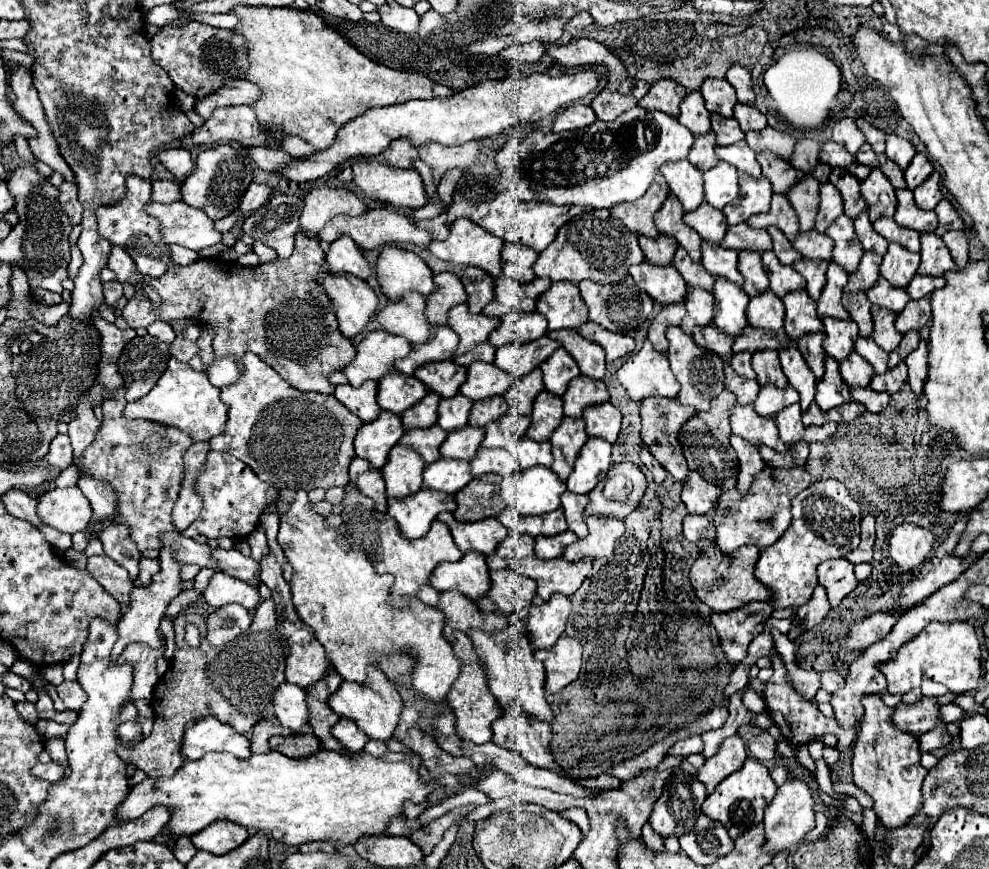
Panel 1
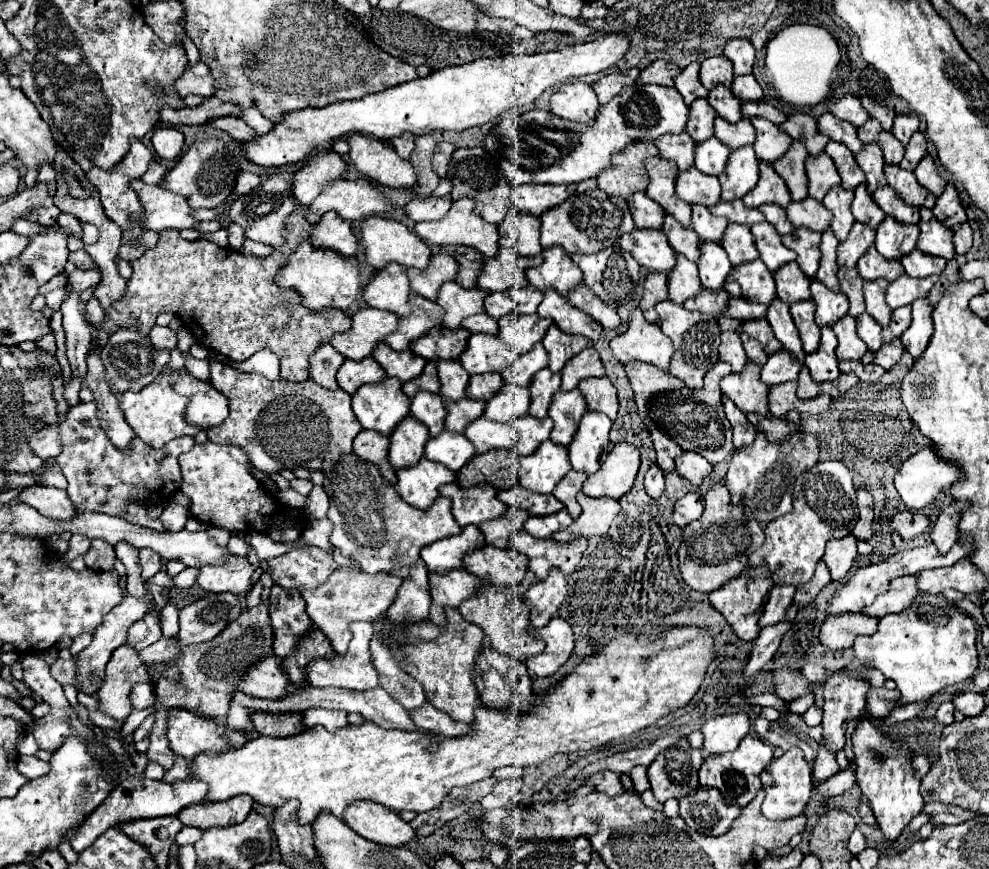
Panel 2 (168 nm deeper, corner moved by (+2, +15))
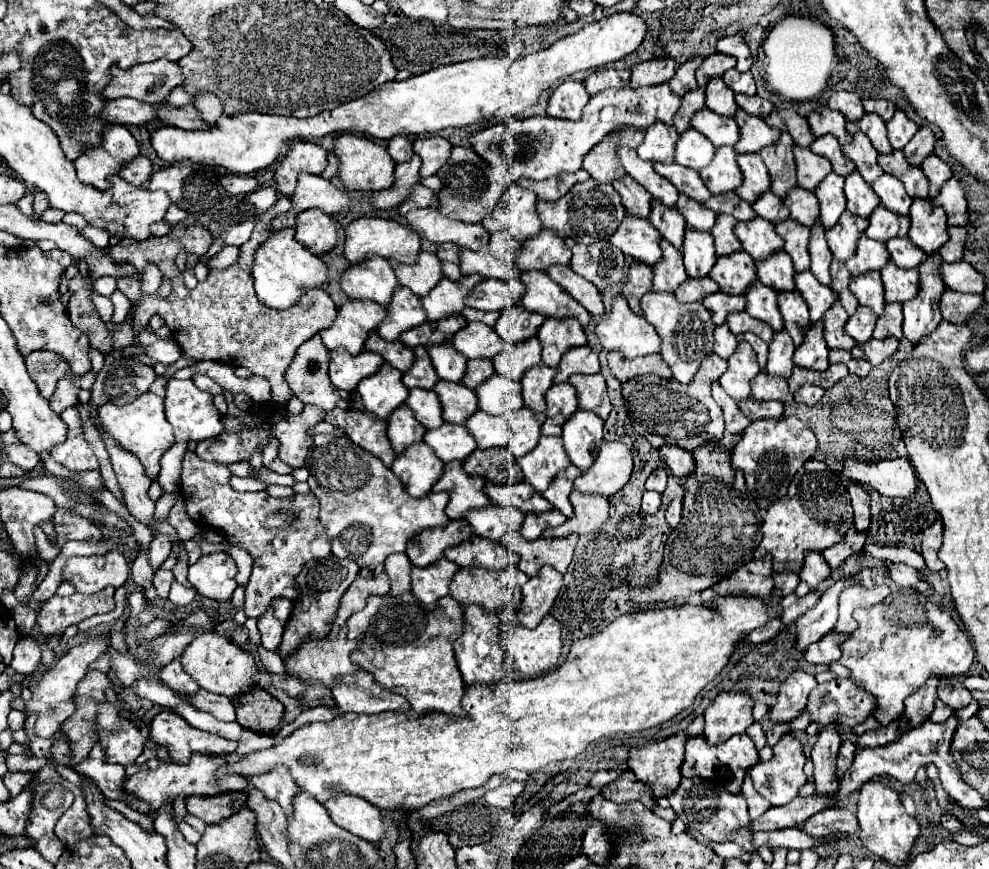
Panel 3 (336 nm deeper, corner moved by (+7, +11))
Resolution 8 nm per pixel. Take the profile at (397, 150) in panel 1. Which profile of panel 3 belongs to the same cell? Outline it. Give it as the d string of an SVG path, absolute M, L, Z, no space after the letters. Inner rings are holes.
M393 136L393 138L389 140L387 150L389 150L391 158L393 158L397 164L399 164L399 162L407 162L407 160L411 160L411 156L413 156L413 144L411 144L411 140L405 138L405 136Z

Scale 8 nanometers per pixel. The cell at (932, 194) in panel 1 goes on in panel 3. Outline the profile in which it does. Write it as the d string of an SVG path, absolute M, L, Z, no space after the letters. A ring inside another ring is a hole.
M929 154L929 156L923 160L921 170L925 172L925 176L929 178L929 184L931 184L931 188L929 188L929 198L931 198L931 200L933 200L935 196L939 196L943 182L953 176L953 174L951 174L951 168L949 168L941 158L937 158L935 154Z

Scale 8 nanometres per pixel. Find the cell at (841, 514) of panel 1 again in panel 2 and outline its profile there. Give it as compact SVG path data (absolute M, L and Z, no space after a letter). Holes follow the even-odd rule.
M818 462L802 472L800 482L794 486L794 510L766 524L766 540L762 548L750 556L750 564L768 564L774 584L804 584L812 578L826 542L848 536L856 524L856 516L858 508L852 472L842 462Z

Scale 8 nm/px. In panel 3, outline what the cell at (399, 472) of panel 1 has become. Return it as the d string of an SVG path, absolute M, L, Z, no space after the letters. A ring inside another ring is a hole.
M399 406L393 416L387 420L389 428L387 428L387 436L393 444L393 452L395 456L401 456L401 452L407 450L407 446L413 446L417 442L421 442L425 428L423 424L419 424L413 416L413 412L407 406Z

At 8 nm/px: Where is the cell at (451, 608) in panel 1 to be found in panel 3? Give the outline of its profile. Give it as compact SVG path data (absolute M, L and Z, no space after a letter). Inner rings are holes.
M439 560L433 566L427 568L413 568L411 570L411 592L413 596L427 606L427 610L433 610L437 606L437 600L449 594L449 582L455 576L459 566L449 560Z

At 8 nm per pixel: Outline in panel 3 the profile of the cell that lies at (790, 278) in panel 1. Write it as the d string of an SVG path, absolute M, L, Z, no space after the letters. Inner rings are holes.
M759 216L751 222L737 222L735 234L743 244L743 250L751 254L755 262L765 260L765 256L771 256L775 250L783 250L783 240L777 236L775 226Z

